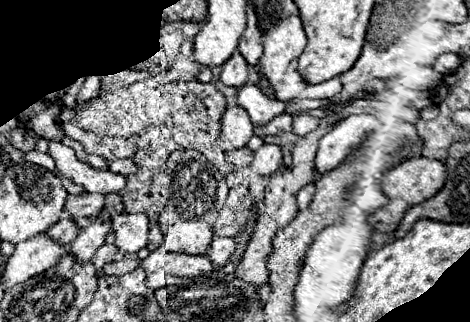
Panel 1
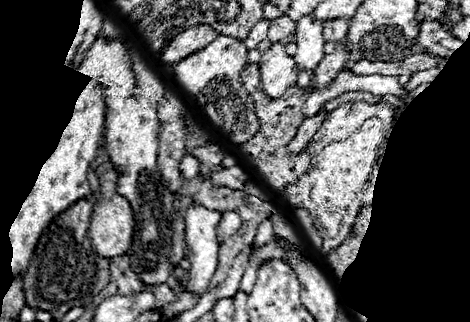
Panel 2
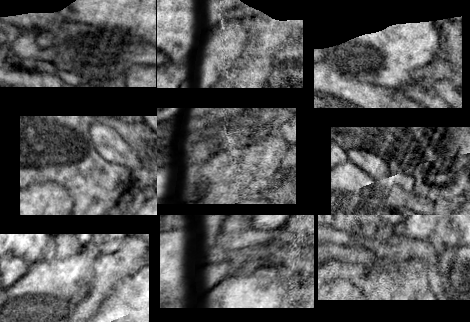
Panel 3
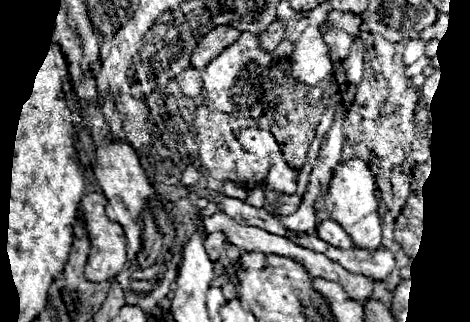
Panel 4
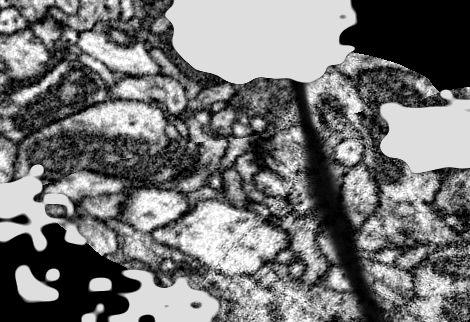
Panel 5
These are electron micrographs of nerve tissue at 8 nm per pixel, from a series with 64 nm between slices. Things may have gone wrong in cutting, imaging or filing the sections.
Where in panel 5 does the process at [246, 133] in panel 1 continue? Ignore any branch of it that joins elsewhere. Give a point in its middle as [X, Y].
[270, 183]

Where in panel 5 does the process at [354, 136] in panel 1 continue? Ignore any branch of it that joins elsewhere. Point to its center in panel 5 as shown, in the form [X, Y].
[114, 44]

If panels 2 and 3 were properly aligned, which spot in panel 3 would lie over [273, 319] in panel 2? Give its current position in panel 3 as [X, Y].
[140, 298]

